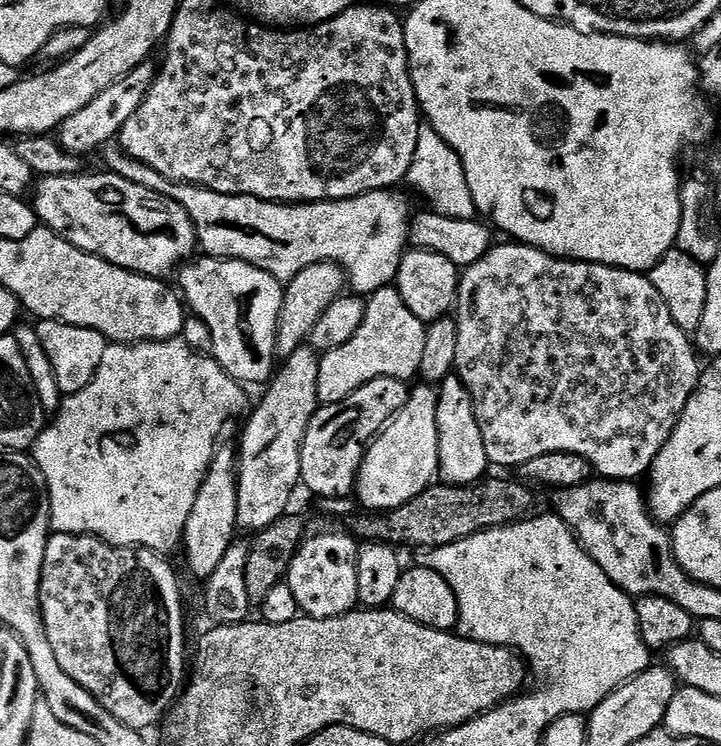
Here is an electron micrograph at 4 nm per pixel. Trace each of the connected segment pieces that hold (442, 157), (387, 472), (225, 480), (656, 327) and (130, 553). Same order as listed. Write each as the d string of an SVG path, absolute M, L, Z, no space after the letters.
M426 122L421 123L418 144L415 146L414 159L405 181L429 202L429 207L444 217L459 218L468 221L477 217L476 203L470 194L470 186L466 181L464 164L459 154Z
M423 382L417 383L417 385L417 388L411 389L406 406L402 406L402 410L398 410L398 414L388 421L383 432L368 445L367 450L364 451L360 473L356 476L355 499L360 499L368 507L365 509L376 514L390 512L393 508L400 508L414 498L418 498L418 494L426 491L437 479L440 470L437 389L433 385Z
M225 446L217 447L216 456L208 467L204 484L198 490L198 498L194 498L194 510L190 510L190 518L186 518L182 553L188 559L188 568L200 579L207 581L210 574L218 567L218 562L226 558L226 550L237 539L238 529L236 515L238 514L238 456Z
M497 243L489 248L481 260L474 262L474 266L463 269L460 291L456 293L455 307L458 311L454 316L458 326L458 358L454 372L463 381L466 390L470 390L478 426L486 442L489 465L496 467L497 464L500 468L516 470L521 464L530 462L530 458L539 458L542 454L573 452L592 466L597 477L621 482L639 481L651 472L654 458L658 458L658 450L662 450L670 434L674 434L686 410L686 402L690 402L692 391L700 380L702 364L696 361L698 352L689 333L676 325L666 302L647 275L627 272L624 268L611 268L605 264L565 260L559 256L551 256L540 248L531 248L528 244L504 243L508 244Z
M58 532L49 535L46 542L46 558L42 562L42 578L40 579L40 613L46 628L46 638L50 640L50 647L58 658L58 666L66 670L66 674L78 682L91 696L99 702L118 722L131 728L149 730L156 723L169 715L182 689L186 684L186 660L184 664L184 606L180 602L180 586L176 582L176 574L167 564L165 557L159 552L152 552L148 548L116 548L97 536L75 536Z

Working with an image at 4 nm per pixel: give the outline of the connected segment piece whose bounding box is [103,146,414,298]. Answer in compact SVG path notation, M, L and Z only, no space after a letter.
M112 146L103 153L107 171L117 172L130 182L138 182L182 206L196 227L196 239L201 249L205 248L209 257L217 260L245 260L250 266L270 274L275 280L287 282L294 274L302 274L306 266L330 261L344 270L347 283L353 293L367 298L380 288L393 283L400 269L404 253L410 244L410 221L413 209L408 209L408 200L400 190L367 192L345 200L318 200L307 204L278 204L274 200L259 200L253 196L231 196L218 194L209 188L199 188L196 184L179 184L168 180L162 174L150 170L137 160L131 160L119 147Z

